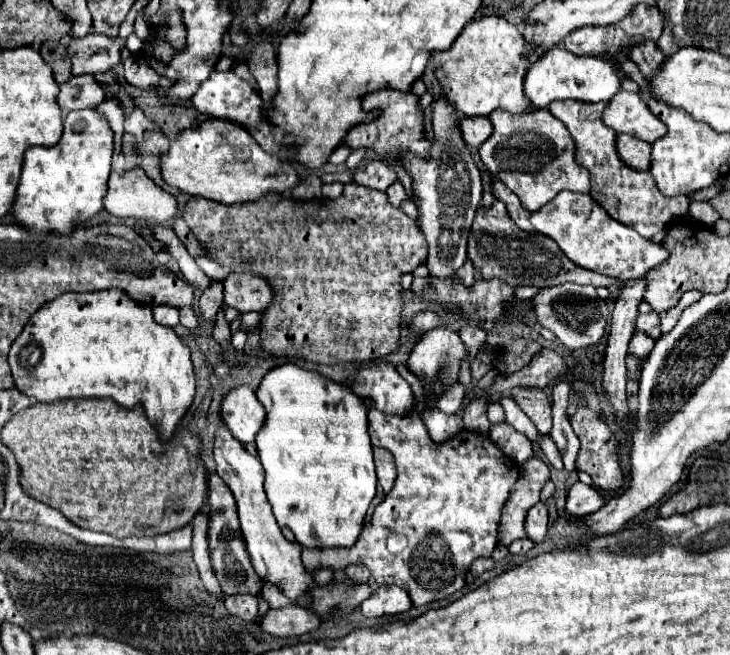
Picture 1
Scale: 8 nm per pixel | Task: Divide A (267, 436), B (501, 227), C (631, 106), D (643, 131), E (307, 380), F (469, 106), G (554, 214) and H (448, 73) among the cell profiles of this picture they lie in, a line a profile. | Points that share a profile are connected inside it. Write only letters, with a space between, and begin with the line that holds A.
A E
B
C D
F H
G

